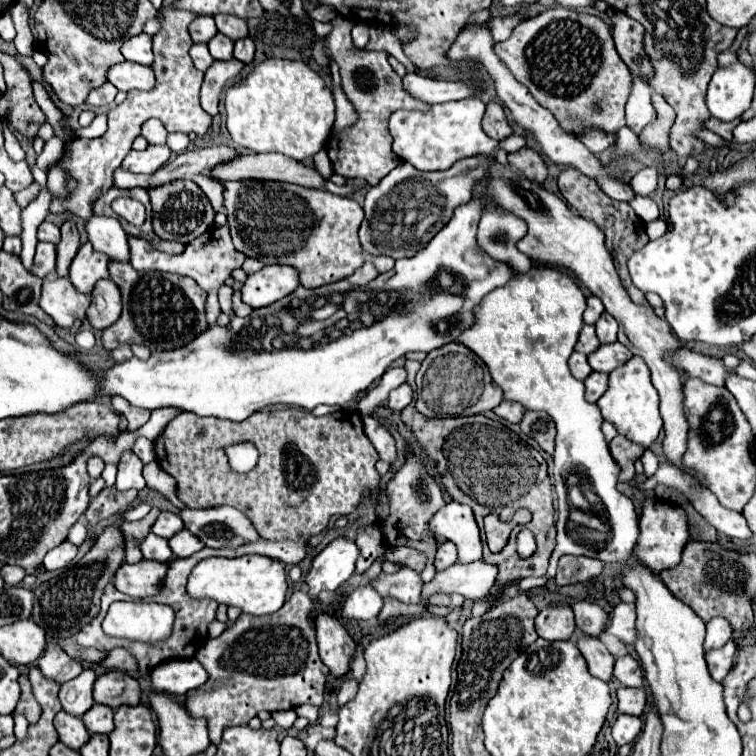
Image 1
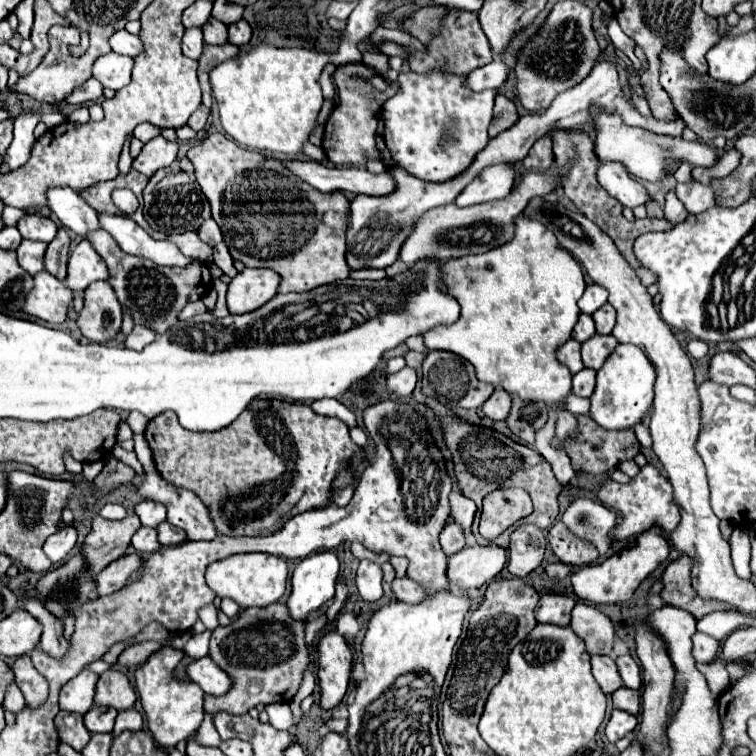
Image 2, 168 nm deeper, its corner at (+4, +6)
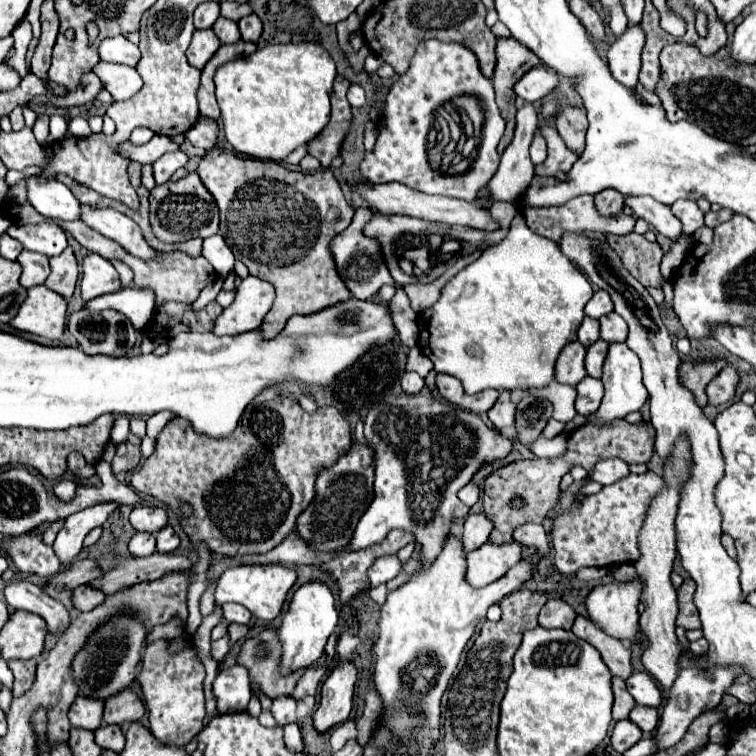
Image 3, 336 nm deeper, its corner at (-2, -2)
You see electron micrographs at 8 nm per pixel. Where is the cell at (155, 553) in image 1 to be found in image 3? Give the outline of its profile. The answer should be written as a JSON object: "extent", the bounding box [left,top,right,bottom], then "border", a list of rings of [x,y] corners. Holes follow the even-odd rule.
{"extent":[129,533,155,557],"border":[[[135,533],[129,541],[129,551],[135,557],[147,557],[155,553],[155,535],[153,533]]]}

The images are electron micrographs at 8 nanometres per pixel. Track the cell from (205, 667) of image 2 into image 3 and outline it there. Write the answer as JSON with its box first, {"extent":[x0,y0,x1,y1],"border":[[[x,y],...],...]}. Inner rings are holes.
{"extent":[213,665,251,715],"border":[[[235,665],[219,671],[213,681],[213,695],[217,699],[217,709],[221,715],[247,709],[247,703],[251,699],[247,669]]]}

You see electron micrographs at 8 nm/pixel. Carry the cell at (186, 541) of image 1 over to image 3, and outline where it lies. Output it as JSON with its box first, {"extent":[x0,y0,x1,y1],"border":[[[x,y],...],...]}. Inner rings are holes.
{"extent":[157,525,179,553],"border":[[[171,525],[163,527],[159,533],[157,533],[157,551],[159,553],[171,553],[179,547],[179,537],[177,533],[173,531]]]}

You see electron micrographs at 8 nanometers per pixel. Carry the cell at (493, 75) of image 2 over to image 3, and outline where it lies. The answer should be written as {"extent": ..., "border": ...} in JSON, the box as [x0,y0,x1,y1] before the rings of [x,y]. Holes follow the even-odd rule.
{"extent":[513,67,559,103],"border":[[[533,67],[523,75],[523,79],[519,79],[519,83],[515,83],[513,91],[531,103],[549,95],[557,83],[559,79],[555,73],[547,71],[545,67]]]}

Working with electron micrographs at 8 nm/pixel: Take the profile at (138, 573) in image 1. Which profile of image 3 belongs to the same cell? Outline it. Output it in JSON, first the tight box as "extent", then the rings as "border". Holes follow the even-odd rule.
{"extent":[73,585,105,611],"border":[[[83,585],[83,587],[77,587],[75,593],[73,593],[73,605],[79,611],[91,611],[97,605],[101,605],[103,601],[105,601],[105,595],[97,587]]]}

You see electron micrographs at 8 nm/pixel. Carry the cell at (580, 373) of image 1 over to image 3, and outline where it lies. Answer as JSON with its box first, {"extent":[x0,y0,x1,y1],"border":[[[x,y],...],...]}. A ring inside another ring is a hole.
{"extent":[555,341,587,387],"border":[[[579,341],[567,343],[561,349],[559,359],[557,359],[555,381],[575,387],[583,377],[587,377],[587,373],[585,373],[585,347]]]}

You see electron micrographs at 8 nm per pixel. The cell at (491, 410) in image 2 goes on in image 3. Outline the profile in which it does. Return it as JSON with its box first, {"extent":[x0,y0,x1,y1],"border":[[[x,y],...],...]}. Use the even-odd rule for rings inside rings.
{"extent":[489,391,517,429],"border":[[[501,391],[497,403],[489,409],[489,419],[497,429],[511,429],[515,425],[515,411],[517,405],[511,401],[507,391]]]}

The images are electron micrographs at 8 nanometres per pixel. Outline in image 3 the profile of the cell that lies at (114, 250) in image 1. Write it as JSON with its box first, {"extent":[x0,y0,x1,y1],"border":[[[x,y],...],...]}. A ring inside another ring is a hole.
{"extent":[27,179,81,221],"border":[[[29,179],[27,181],[29,203],[49,219],[75,221],[81,219],[81,203],[75,195],[57,179]]]}

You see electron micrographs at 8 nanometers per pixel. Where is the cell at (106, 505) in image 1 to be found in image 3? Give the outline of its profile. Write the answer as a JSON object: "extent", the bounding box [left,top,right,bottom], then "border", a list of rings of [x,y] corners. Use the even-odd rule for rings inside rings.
{"extent":[111,435,141,475],"border":[[[131,435],[125,443],[117,445],[117,455],[115,455],[115,459],[111,461],[115,475],[127,473],[129,469],[137,469],[137,467],[139,467],[139,461],[141,461],[139,443],[141,443],[141,439],[137,439],[135,435]]]}

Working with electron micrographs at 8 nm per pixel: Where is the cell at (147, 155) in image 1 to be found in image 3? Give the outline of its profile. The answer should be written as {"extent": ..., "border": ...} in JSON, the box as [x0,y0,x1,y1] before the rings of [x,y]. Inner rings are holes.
{"extent":[153,151,187,183],"border":[[[173,151],[173,153],[165,153],[161,155],[155,163],[153,163],[153,175],[155,175],[155,183],[167,183],[171,179],[171,175],[183,167],[187,163],[187,155],[183,151]]]}

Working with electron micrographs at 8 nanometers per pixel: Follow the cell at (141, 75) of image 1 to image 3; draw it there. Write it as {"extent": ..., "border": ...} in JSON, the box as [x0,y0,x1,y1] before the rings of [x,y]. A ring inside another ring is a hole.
{"extent":[93,61,141,101],"border":[[[101,61],[93,73],[97,73],[97,77],[101,79],[103,87],[113,95],[115,101],[125,101],[131,99],[139,87],[141,87],[141,77],[135,71],[135,67],[127,67],[121,63],[107,63]]]}

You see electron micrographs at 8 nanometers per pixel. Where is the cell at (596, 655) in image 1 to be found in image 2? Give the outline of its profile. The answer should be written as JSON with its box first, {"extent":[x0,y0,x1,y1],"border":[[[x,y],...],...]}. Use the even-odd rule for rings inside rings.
{"extent":[591,655,623,695],"border":[[[593,655],[591,665],[593,665],[593,675],[595,675],[595,679],[601,685],[605,695],[613,695],[617,691],[617,687],[623,687],[621,675],[619,675],[617,665],[615,665],[615,661],[611,657]]]}

